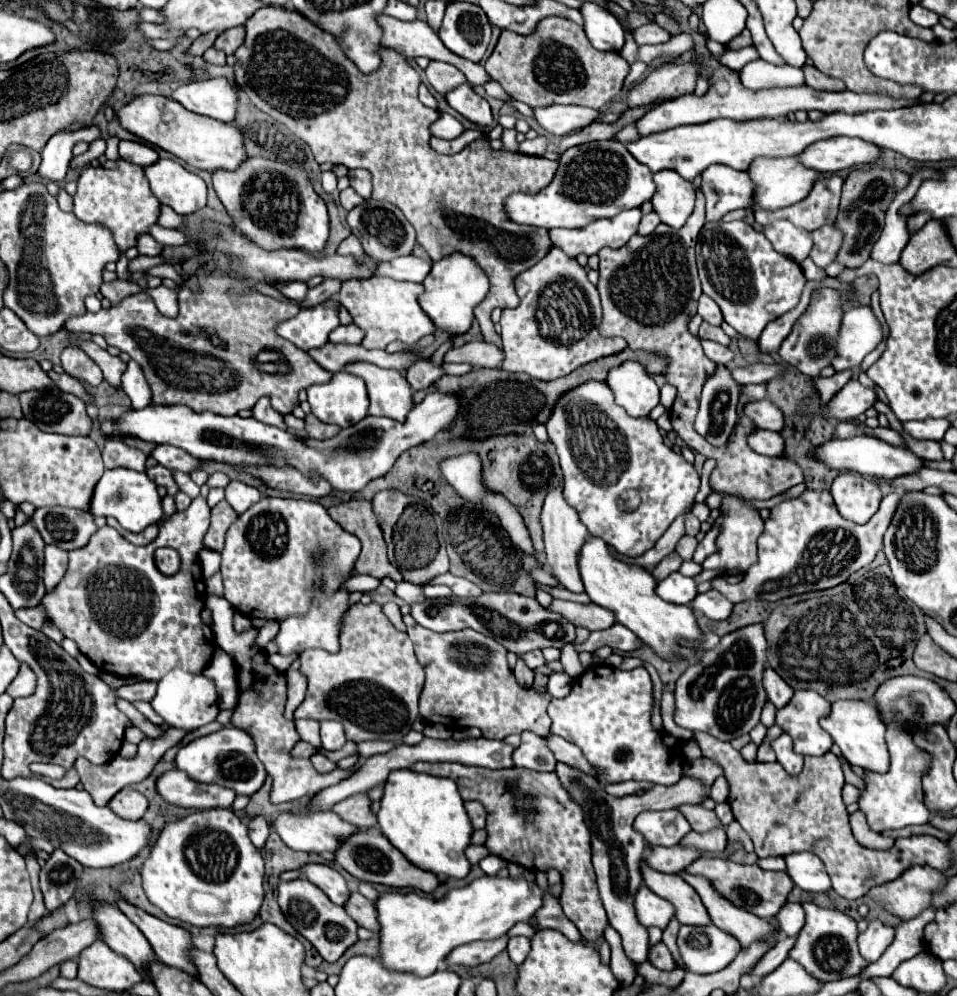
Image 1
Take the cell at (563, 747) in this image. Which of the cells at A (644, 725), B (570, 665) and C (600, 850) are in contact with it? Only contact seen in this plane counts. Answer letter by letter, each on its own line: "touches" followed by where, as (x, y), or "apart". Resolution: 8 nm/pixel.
A: touches (580, 750)
B: apart
C: touches (578, 768)

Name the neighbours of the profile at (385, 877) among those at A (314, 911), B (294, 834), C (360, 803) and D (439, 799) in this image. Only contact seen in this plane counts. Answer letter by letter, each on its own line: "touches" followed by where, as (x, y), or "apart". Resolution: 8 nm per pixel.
A: apart
B: touches (346, 840)
C: touches (368, 829)
D: touches (404, 854)

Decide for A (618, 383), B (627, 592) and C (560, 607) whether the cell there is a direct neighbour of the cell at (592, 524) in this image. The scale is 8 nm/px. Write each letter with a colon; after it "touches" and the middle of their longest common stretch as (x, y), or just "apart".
A: touches (622, 406)
B: touches (600, 538)
C: apart

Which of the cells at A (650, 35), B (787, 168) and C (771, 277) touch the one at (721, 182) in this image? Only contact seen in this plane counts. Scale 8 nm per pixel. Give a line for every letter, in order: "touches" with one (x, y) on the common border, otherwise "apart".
A: apart
B: touches (754, 188)
C: touches (713, 221)

